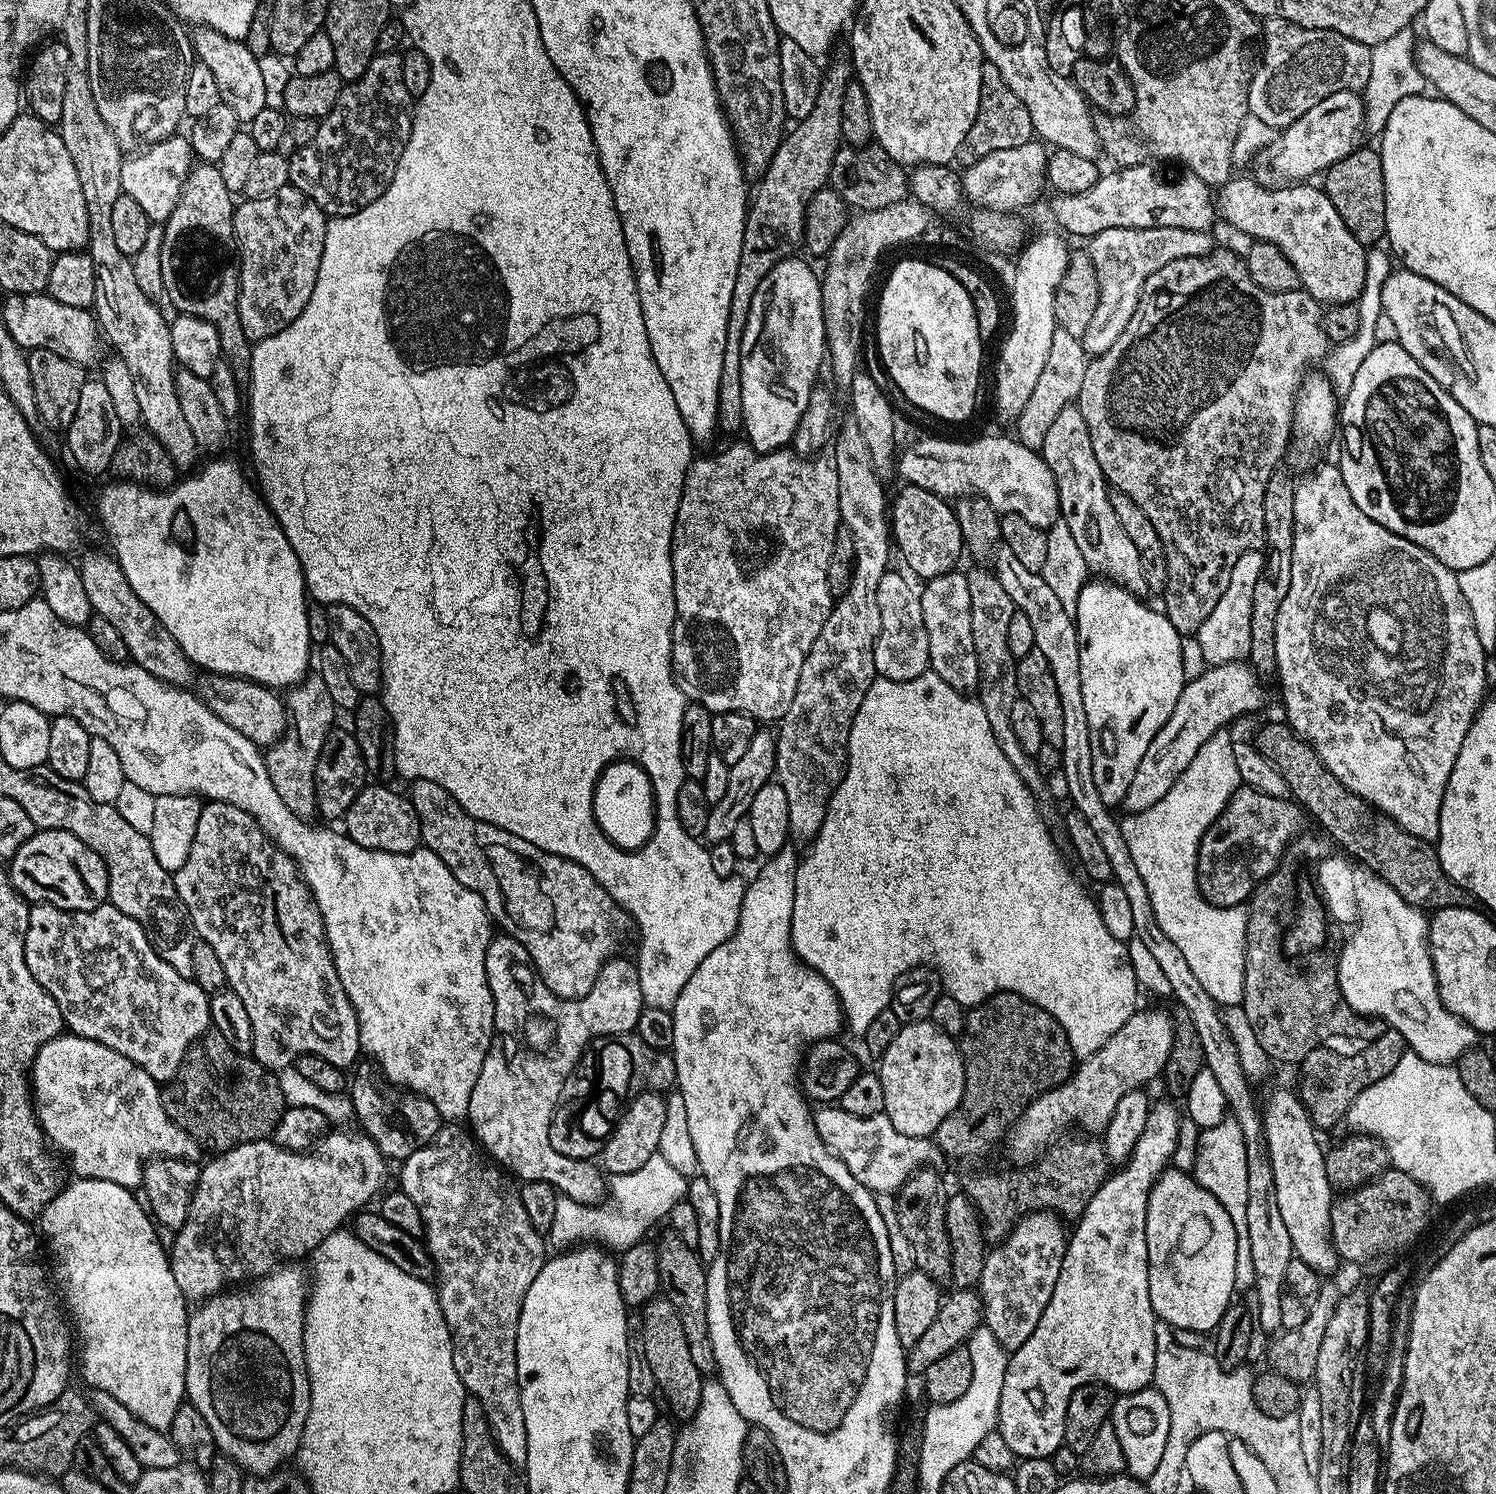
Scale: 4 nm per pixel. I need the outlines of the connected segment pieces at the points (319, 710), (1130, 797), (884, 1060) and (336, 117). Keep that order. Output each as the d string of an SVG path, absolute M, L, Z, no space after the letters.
M319 674L309 675L291 692L293 692L292 697L287 697L286 700L287 707L290 709L290 731L279 744L271 745L267 749L264 765L268 768L277 800L286 802L286 806L290 806L290 810L298 819L308 822L312 820L311 816L315 817L318 812L316 767L320 751L337 723L338 709L334 698L330 698L326 690L326 682L322 682Z
M1244 662L1230 664L1214 664L1203 669L1201 676L1196 676L1185 683L1182 694L1178 698L1178 706L1170 714L1170 718L1154 734L1154 742L1146 749L1142 762L1138 762L1138 770L1134 773L1134 782L1130 782L1130 790L1126 797L1126 808L1129 813L1147 813L1174 786L1174 782L1190 766L1194 754L1212 736L1221 731L1223 724L1244 716L1247 712L1256 712L1264 700L1264 692L1260 689L1257 669Z
M931 1019L915 1020L913 1024L905 1024L898 1030L898 1038L886 1046L886 1050L878 1057L878 1075L882 1082L884 1095L884 1113L889 1116L895 1130L902 1134L919 1138L931 1137L942 1126L942 1118L950 1114L958 1106L964 1093L964 1064L961 1045L953 1037L944 1033Z
M399 51L382 52L372 57L370 66L366 66L366 74L362 74L360 80L353 80L345 83L340 89L340 97L334 106L334 110L330 110L330 114L319 121L318 134L314 137L314 142L310 142L305 148L296 148L291 153L288 161L288 179L291 187L302 190L302 194L309 196L320 209L329 217L335 218L338 216L349 216L358 210L362 210L370 202L374 202L379 196L385 192L390 186L390 182L394 178L394 170L398 158L402 154L400 148L400 140L408 140L408 135L412 129L412 116L404 116L404 92L406 86L402 86L402 55Z

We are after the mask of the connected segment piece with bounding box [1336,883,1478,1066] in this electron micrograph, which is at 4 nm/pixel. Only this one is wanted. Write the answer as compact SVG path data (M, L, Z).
M1385 883L1373 885L1374 886L1367 886L1367 884L1360 884L1356 890L1356 902L1360 904L1362 922L1360 923L1359 932L1356 932L1353 944L1344 948L1344 958L1342 961L1338 960L1336 964L1336 978L1340 986L1340 993L1344 995L1344 1001L1346 1001L1355 1012L1360 1013L1362 1016L1376 1017L1383 1020L1391 1031L1397 1032L1397 1034L1403 1038L1405 1045L1407 1045L1418 1058L1422 1058L1430 1064L1455 1065L1461 1056L1466 1055L1467 1052L1473 1051L1473 1049L1477 1047L1476 1039L1478 1039L1478 1033L1476 1029L1471 1028L1465 1020L1458 1018L1450 1010L1446 1010L1446 1006L1440 1001L1438 986L1436 985L1436 975L1434 974L1434 966L1432 965L1432 955L1428 949L1429 917L1425 915L1421 909L1414 907L1410 902L1406 902L1402 898L1402 894L1398 894L1398 890L1394 890L1394 886Z

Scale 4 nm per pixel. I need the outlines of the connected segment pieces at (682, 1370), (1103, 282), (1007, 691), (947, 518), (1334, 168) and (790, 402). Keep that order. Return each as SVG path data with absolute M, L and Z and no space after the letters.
M657 1298L645 1305L642 1315L646 1334L646 1358L654 1373L657 1389L664 1392L670 1407L679 1408L681 1416L687 1420L693 1419L701 1402L704 1378L691 1361L690 1348L677 1310L668 1300Z
M1162 226L1102 230L1102 234L1091 237L1087 241L1086 251L1092 255L1098 274L1098 307L1082 338L1085 353L1089 357L1101 356L1103 352L1110 350L1110 346L1114 346L1114 342L1118 342L1118 334L1126 330L1126 322L1130 322L1140 301L1142 286L1146 278L1150 278L1150 274L1162 270L1162 266L1178 258L1207 257L1214 248L1208 235L1207 231Z
M980 568L973 573L970 572L968 585L970 586L971 600L971 629L974 637L974 650L978 659L978 678L976 697L980 705L986 711L986 718L989 719L990 730L1002 754L1009 759L1015 773L1023 780L1027 790L1032 793L1039 802L1051 801L1048 781L1045 778L1043 769L1036 763L1033 755L1026 753L1019 745L1011 727L1010 711L1018 698L1016 688L1016 657L1009 652L1007 645L1007 627L1010 626L1010 618L1016 611L1010 596L1006 594L1001 584L991 573L984 573Z
M910 483L903 485L904 489L892 496L890 500L890 536L894 541L895 551L900 552L899 559L908 564L921 581L927 582L940 576L943 572L951 571L957 564L956 559L965 551L962 530L959 529L959 518L953 505L943 496L935 496L930 490L922 490L922 486Z
M1357 146L1346 158L1334 162L1328 171L1323 173L1322 187L1334 202L1338 218L1346 222L1346 230L1354 234L1358 243L1365 246L1376 246L1385 239L1386 233L1386 186L1382 174L1382 158L1375 147Z
M796 259L778 261L774 270L762 278L762 286L758 286L750 306L750 322L746 322L746 334L742 338L742 432L748 435L747 443L757 454L783 449L791 441L810 402L810 392L818 384L816 375L820 372L820 363L826 360L824 304L818 276L807 259Z

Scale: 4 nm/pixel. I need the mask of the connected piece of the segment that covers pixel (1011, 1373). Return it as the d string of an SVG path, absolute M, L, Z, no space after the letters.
M1156 1100L1151 1105L1148 1117L1146 1118L1145 1129L1133 1146L1128 1158L1123 1161L1120 1168L1111 1173L1104 1181L1097 1193L1091 1198L1089 1205L1086 1206L1079 1219L1075 1221L1076 1229L1071 1229L1070 1239L1067 1241L1060 1267L1060 1277L1054 1286L1054 1294L1050 1294L1050 1302L1046 1310L1042 1310L1042 1318L1038 1318L1038 1326L1034 1326L1034 1334L1022 1342L1009 1355L1008 1365L1006 1366L1006 1378L1002 1378L1002 1394L998 1402L998 1418L996 1419L998 1431L1002 1438L1006 1440L1010 1450L1016 1458L1025 1460L1046 1460L1059 1450L1064 1443L1064 1423L1066 1422L1066 1406L1070 1402L1070 1394L1083 1384L1097 1383L1104 1384L1111 1388L1113 1393L1120 1394L1125 1391L1124 1376L1136 1376L1141 1372L1144 1378L1150 1378L1154 1374L1154 1358L1156 1357L1156 1343L1154 1342L1154 1326L1158 1319L1152 1310L1150 1302L1150 1282L1148 1281L1148 1251L1146 1250L1146 1210L1148 1209L1148 1195L1152 1193L1152 1185L1159 1179L1162 1172L1172 1164L1172 1155L1175 1153L1175 1146L1179 1140L1179 1124L1182 1112L1172 1104L1167 1104L1164 1100Z

